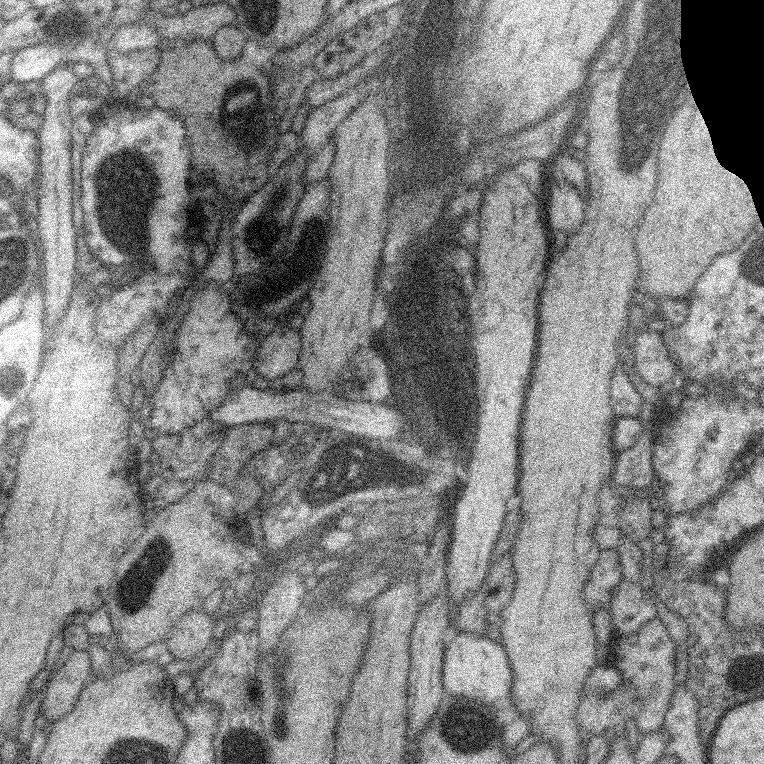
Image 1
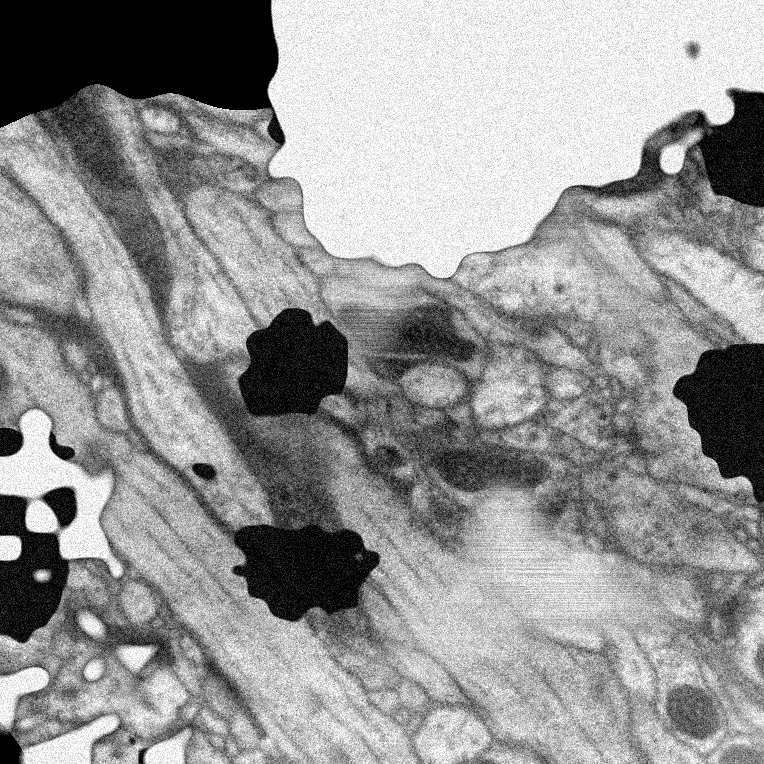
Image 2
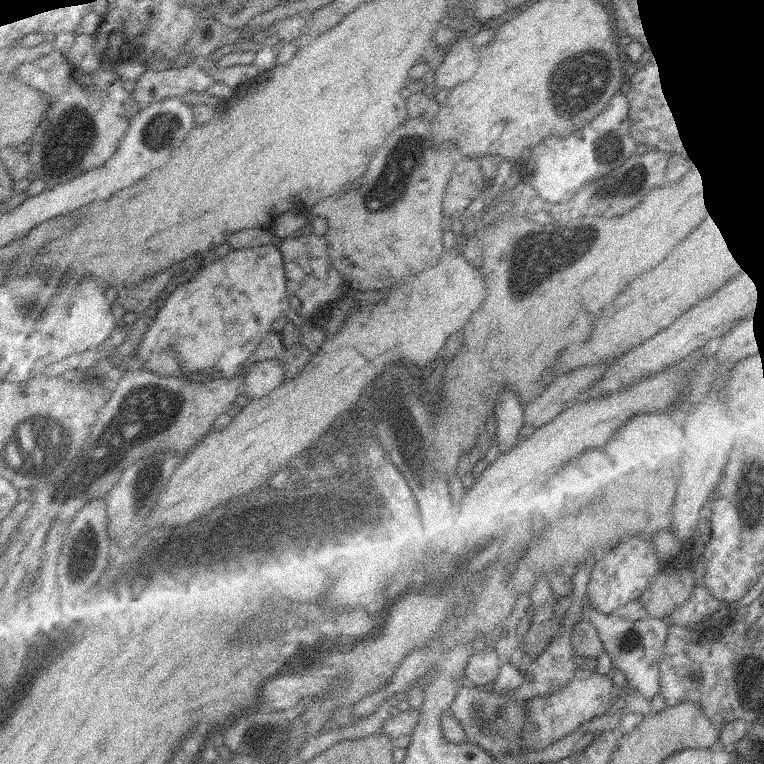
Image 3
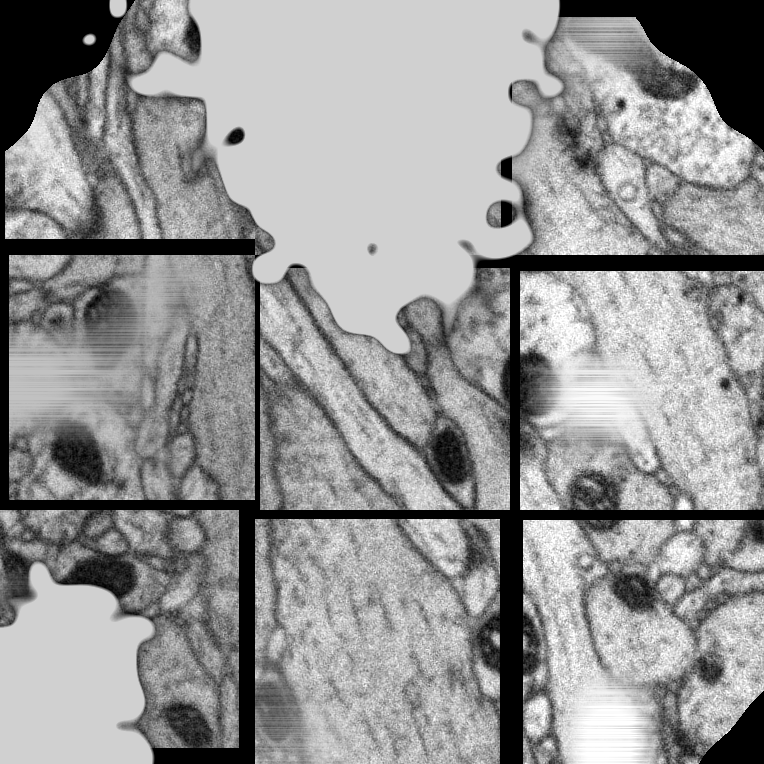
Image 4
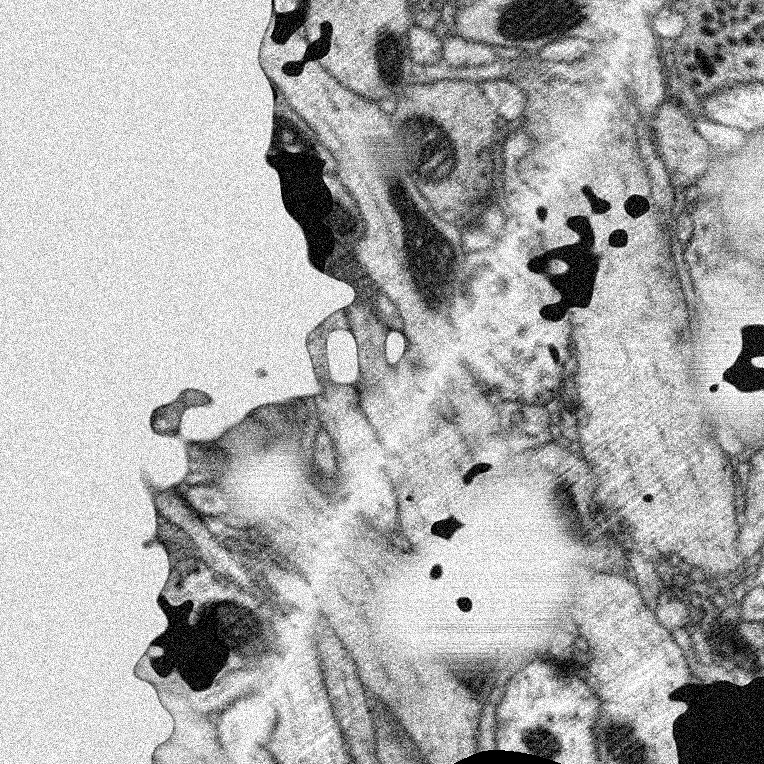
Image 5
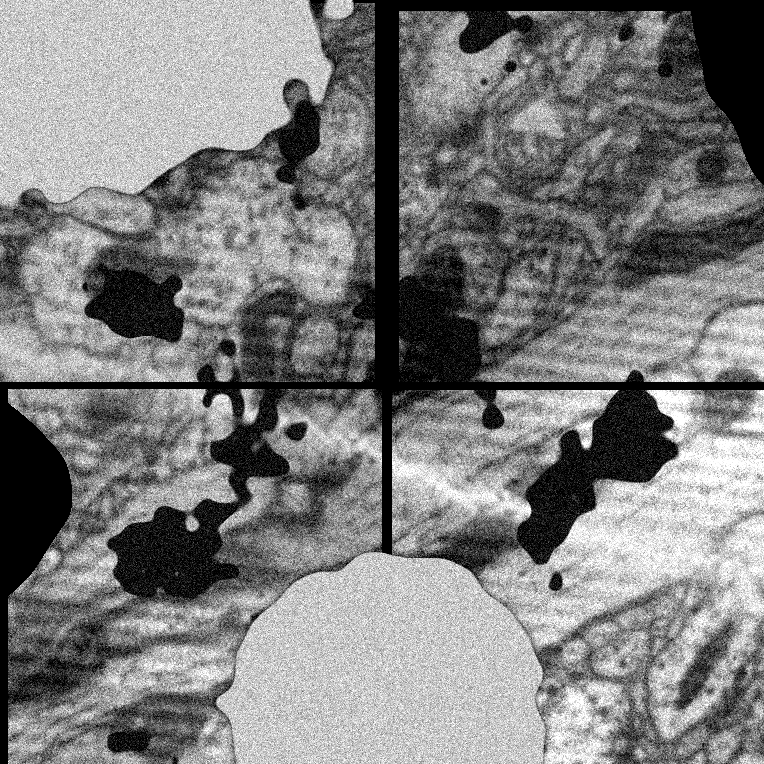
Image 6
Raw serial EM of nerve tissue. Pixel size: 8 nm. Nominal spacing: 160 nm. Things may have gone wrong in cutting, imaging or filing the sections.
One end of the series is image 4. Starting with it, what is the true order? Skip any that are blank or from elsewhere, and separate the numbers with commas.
4, 5, 3, 1, 2, 6

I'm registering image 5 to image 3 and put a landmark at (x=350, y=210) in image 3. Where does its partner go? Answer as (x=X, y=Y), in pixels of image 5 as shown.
(x=568, y=488)

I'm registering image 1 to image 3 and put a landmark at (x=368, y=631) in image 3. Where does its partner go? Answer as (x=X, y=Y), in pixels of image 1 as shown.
(x=548, y=335)

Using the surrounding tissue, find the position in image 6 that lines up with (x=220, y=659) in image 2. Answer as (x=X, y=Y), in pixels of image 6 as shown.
(x=586, y=624)

